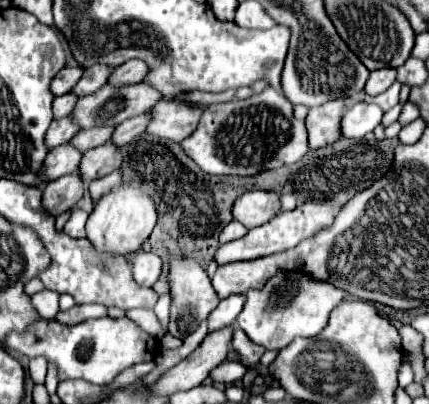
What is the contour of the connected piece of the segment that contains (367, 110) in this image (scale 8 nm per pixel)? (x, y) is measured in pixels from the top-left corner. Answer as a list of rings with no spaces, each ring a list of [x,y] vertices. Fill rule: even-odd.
[[[357,102],[353,108],[349,108],[341,122],[341,132],[345,138],[363,138],[365,134],[373,132],[375,126],[381,124],[383,110],[379,106],[373,106],[369,102]]]

